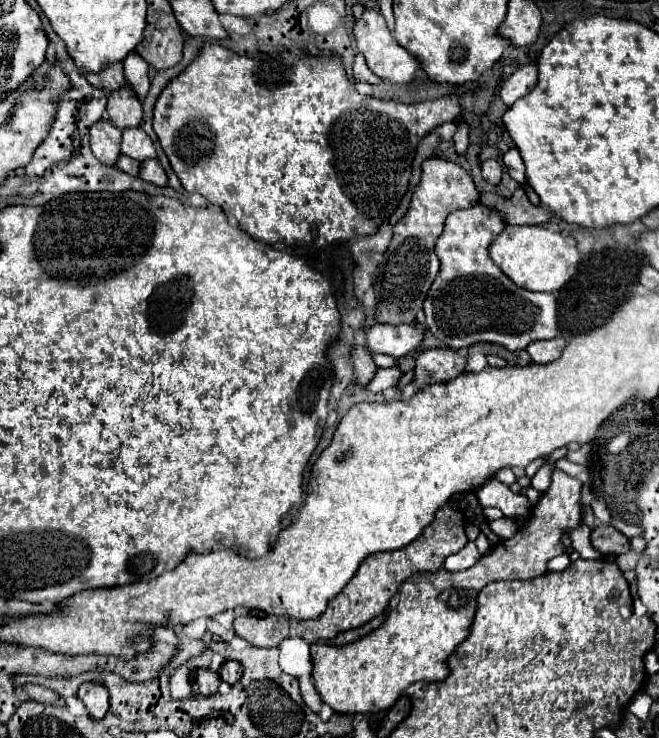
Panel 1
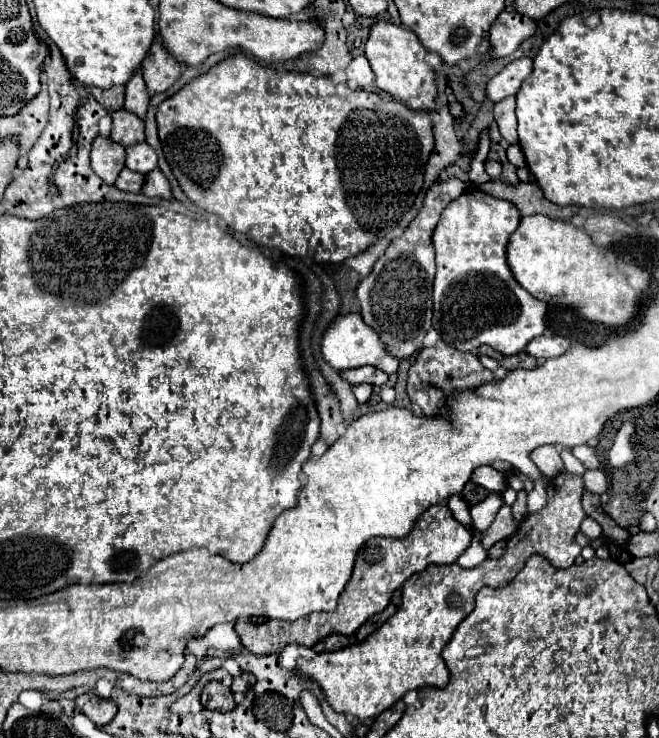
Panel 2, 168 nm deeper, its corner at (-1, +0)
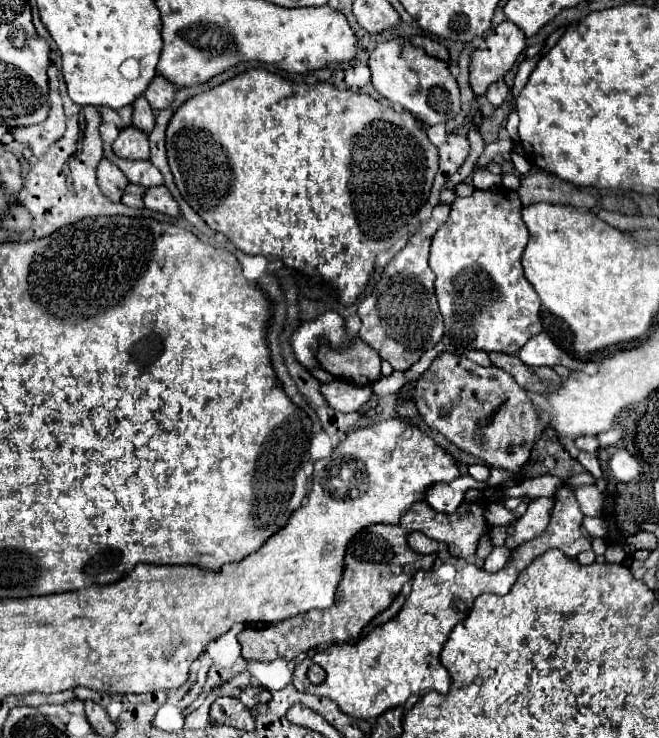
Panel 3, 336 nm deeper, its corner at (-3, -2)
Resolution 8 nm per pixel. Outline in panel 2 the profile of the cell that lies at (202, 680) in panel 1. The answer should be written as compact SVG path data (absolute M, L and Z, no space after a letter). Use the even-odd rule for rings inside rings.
M210 681L202 689L200 701L202 701L202 707L216 709L216 711L228 711L236 705L234 697L232 697L232 691L226 685L222 685L220 681Z

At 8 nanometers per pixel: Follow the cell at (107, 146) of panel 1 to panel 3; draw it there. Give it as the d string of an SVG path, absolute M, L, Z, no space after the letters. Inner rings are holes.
M102 159L102 163L98 165L98 187L100 191L114 203L120 203L122 193L128 185L126 175L122 175L122 171L110 163L108 159Z

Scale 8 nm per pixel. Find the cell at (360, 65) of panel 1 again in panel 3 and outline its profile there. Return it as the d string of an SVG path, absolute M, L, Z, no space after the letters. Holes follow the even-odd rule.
M364 63L352 65L344 75L344 83L348 89L362 89L368 81L370 81L370 69Z

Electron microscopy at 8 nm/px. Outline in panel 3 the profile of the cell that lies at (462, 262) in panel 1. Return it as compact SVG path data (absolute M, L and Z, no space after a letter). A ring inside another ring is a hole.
M496 185L492 189L476 189L470 197L458 197L452 207L450 207L450 219L436 231L434 239L432 239L432 249L430 249L430 269L436 273L436 297L438 297L438 307L440 313L444 315L444 329L446 329L446 337L450 339L450 343L454 343L456 347L466 347L466 349L482 349L482 351L500 351L500 353L508 353L514 355L520 351L520 347L534 337L540 331L540 299L534 291L534 287L528 283L524 269L522 269L522 253L524 247L528 243L528 227L522 221L522 203L516 195L516 191L506 189L504 185Z

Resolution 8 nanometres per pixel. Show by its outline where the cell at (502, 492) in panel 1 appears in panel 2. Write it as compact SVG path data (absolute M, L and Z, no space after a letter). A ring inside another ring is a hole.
M480 467L480 469L476 469L476 473L472 475L472 481L478 483L480 487L484 487L488 493L494 493L494 495L502 495L508 489L504 473L496 471L492 467Z

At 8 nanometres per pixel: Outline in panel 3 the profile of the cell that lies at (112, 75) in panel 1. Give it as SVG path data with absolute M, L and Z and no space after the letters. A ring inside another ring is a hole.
M106 107L100 109L102 123L114 123L118 129L126 129L132 125L132 107L122 107L122 111L106 111Z

